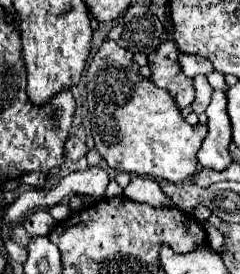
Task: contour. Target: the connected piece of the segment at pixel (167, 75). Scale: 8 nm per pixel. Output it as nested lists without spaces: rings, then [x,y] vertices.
[[[162,41],[160,49],[156,49],[156,53],[150,55],[150,81],[156,87],[166,89],[172,95],[176,107],[184,109],[192,103],[194,89],[192,79],[184,77],[184,73],[180,73],[180,67],[176,67],[176,55],[178,49],[174,41]]]

